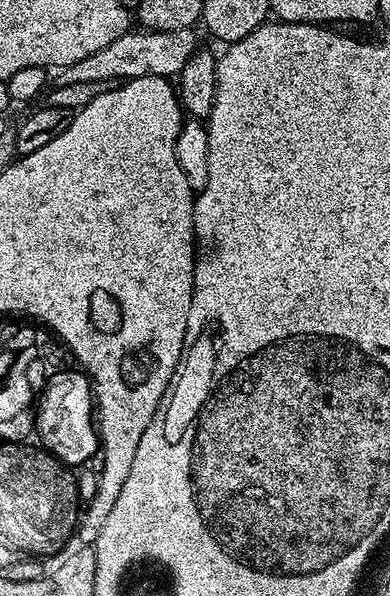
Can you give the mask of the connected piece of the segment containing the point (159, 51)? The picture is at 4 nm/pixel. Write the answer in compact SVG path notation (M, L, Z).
M182 28L172 32L153 32L150 30L129 30L117 42L109 42L109 46L97 50L97 54L89 54L89 58L81 58L81 62L73 62L68 68L58 73L60 85L79 82L105 82L106 79L126 82L145 78L146 76L178 77L179 72L189 62L189 58L197 50L195 44L195 28Z

